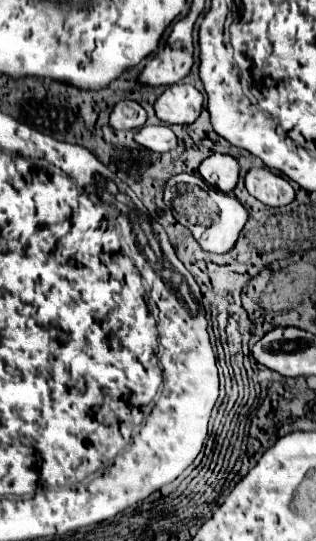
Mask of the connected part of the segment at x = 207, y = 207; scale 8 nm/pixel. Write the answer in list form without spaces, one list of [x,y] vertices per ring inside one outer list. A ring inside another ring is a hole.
[[[194,174],[172,176],[168,184],[174,184],[176,188],[176,194],[172,198],[174,218],[192,232],[202,250],[212,254],[230,252],[236,246],[236,240],[240,238],[240,232],[248,222],[248,210],[236,198],[226,196],[220,190],[214,190],[210,184],[206,184],[200,176]]]

